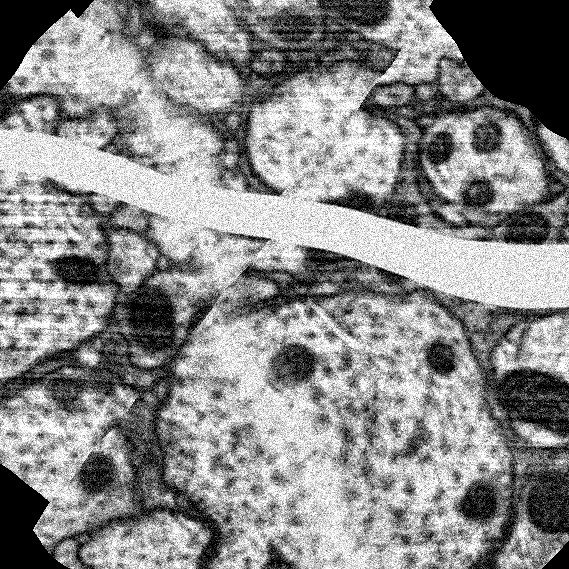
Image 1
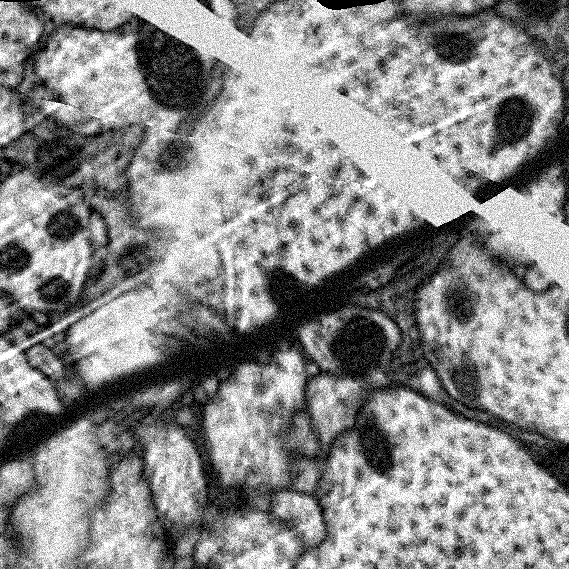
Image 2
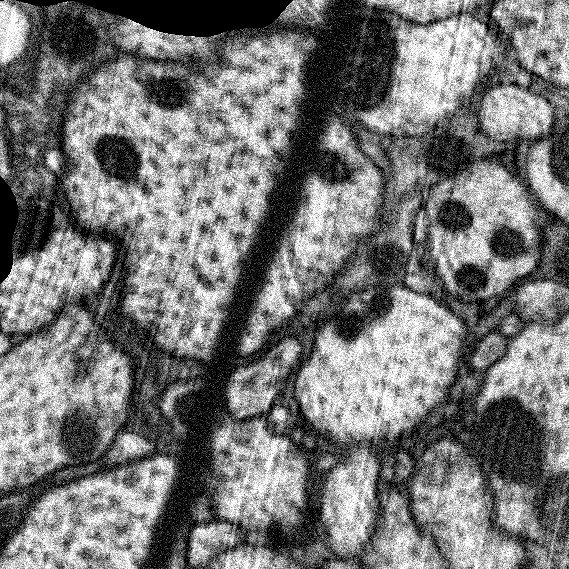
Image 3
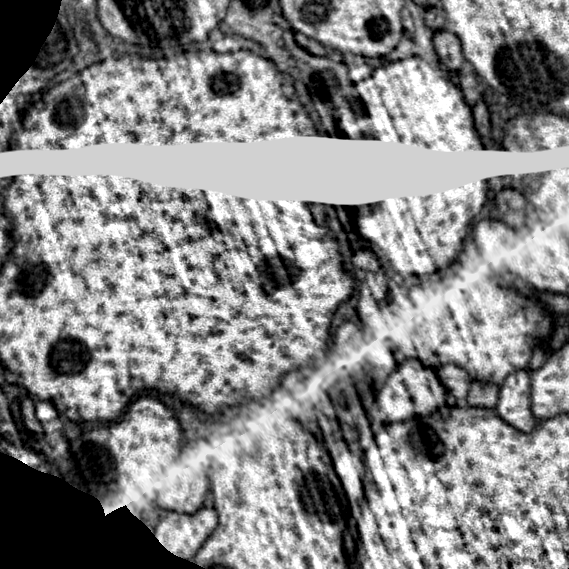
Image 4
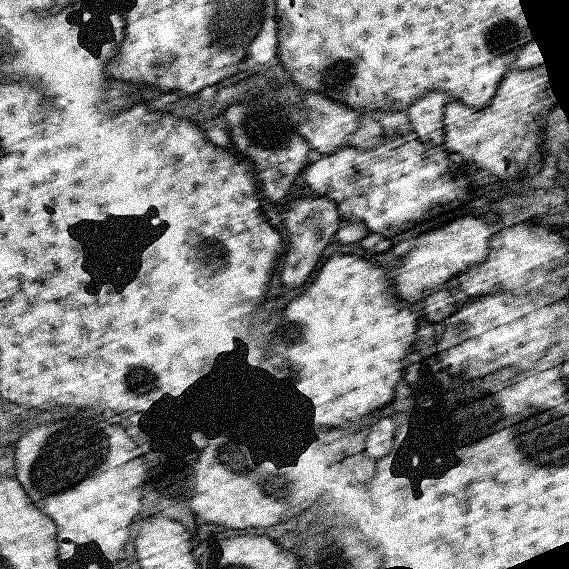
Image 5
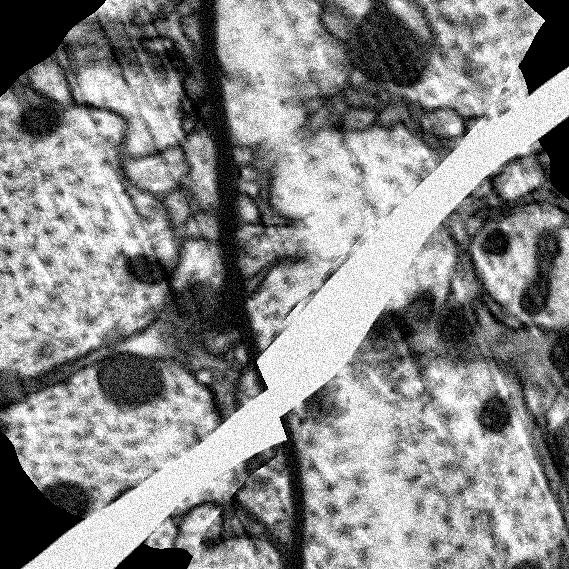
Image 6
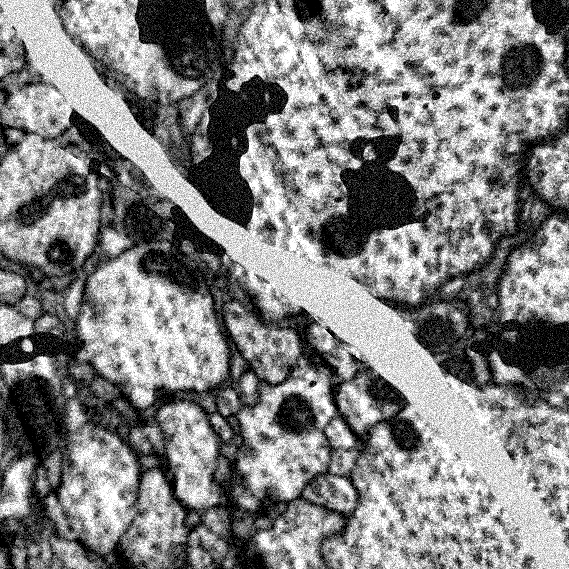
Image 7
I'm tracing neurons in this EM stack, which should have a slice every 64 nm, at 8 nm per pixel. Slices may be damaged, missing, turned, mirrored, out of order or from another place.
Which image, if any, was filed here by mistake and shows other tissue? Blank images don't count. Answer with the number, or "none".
none

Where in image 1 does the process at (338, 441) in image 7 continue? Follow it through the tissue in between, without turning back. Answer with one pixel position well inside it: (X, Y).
(131, 212)

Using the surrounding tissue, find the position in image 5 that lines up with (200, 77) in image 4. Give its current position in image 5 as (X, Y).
(118, 388)

